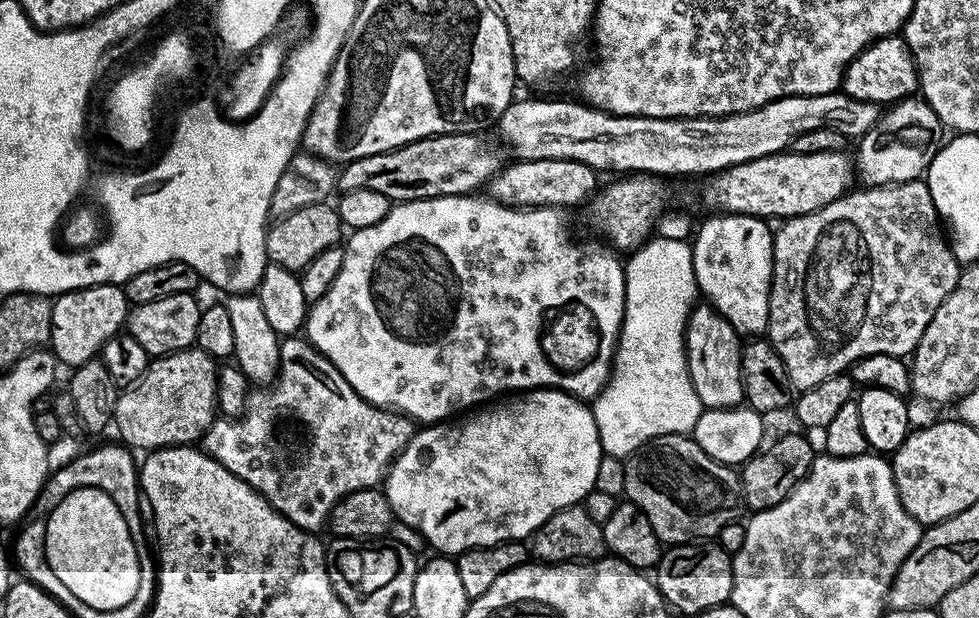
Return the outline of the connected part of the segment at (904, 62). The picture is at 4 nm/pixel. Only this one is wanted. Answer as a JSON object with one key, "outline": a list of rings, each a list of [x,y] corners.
{"outline":[[[903,35],[884,36],[863,48],[844,71],[842,90],[850,98],[858,98],[862,102],[891,106],[899,101],[917,95],[920,79],[916,73],[916,63],[912,57],[910,46]]]}

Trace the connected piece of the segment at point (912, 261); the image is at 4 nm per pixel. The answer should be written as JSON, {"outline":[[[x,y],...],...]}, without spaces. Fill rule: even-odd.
{"outline":[[[923,179],[908,180],[904,184],[868,186],[863,190],[865,192],[849,191],[822,210],[785,219],[781,223],[784,225],[775,229],[772,238],[772,289],[768,295],[770,310],[766,338],[772,343],[774,350],[778,350],[778,358],[782,358],[782,363],[786,365],[786,374],[790,374],[793,389],[803,390],[818,386],[818,382],[826,382],[826,378],[847,373],[853,364],[874,354],[911,357],[922,334],[926,334],[926,326],[930,326],[930,318],[934,318],[934,310],[942,306],[960,277],[962,265],[954,258],[952,245],[942,231],[942,221],[936,212],[934,198],[930,198],[930,190]]]}

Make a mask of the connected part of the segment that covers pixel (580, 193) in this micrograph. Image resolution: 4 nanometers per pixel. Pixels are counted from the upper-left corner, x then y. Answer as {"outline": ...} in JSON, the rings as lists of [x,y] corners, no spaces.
{"outline":[[[538,158],[505,163],[488,181],[486,192],[499,204],[508,208],[562,208],[571,210],[575,204],[583,205],[598,191],[598,173],[586,162],[574,162],[570,158]]]}

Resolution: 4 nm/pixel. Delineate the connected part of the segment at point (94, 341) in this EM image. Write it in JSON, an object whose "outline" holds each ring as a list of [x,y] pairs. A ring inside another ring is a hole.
{"outline":[[[95,284],[89,288],[79,288],[73,292],[60,293],[59,296],[52,300],[52,339],[50,341],[50,351],[52,355],[56,357],[57,361],[59,361],[61,365],[68,364],[67,367],[69,369],[74,369],[78,367],[79,364],[85,364],[86,362],[97,359],[97,357],[99,357],[104,351],[105,342],[107,342],[110,337],[117,335],[117,333],[125,327],[129,311],[130,305],[128,299],[126,298],[123,287],[119,284]]]}

